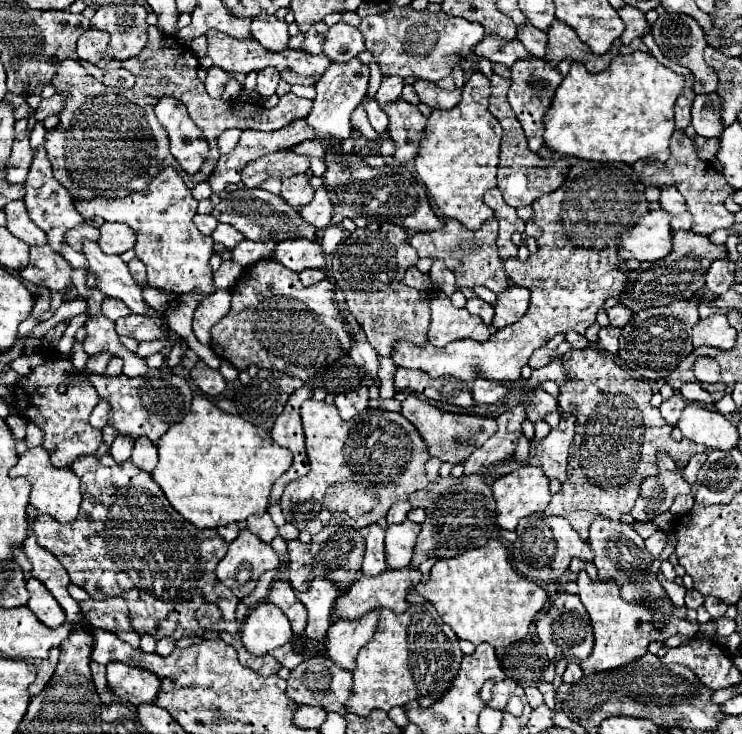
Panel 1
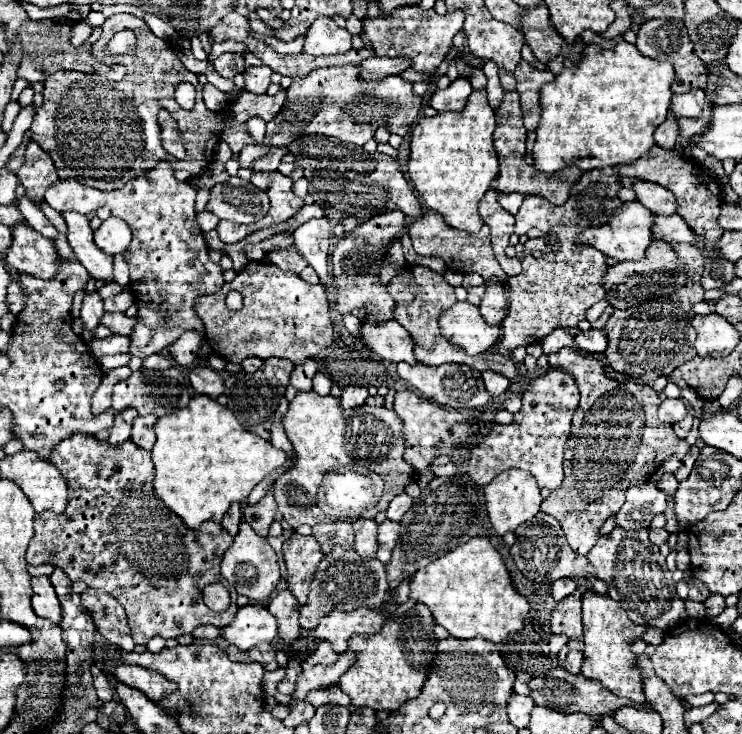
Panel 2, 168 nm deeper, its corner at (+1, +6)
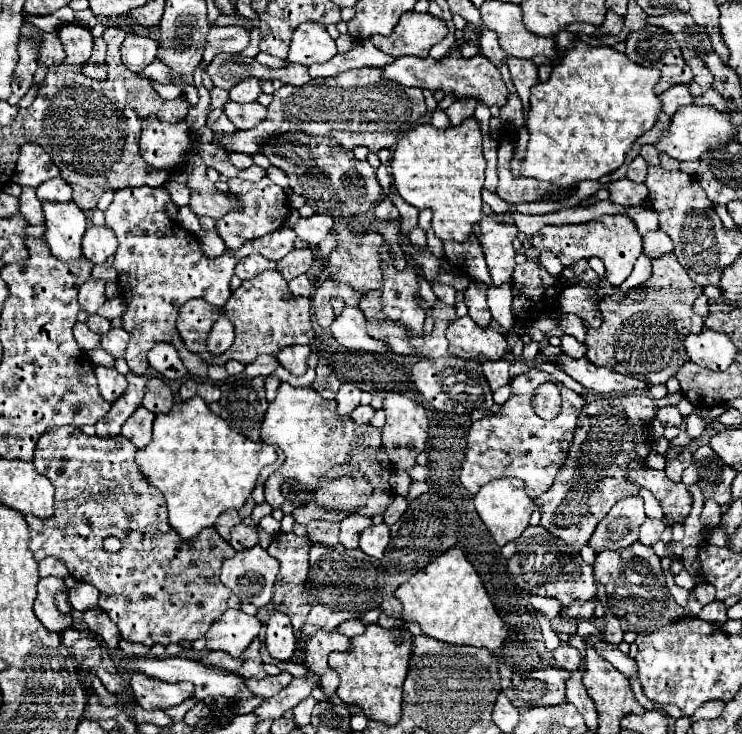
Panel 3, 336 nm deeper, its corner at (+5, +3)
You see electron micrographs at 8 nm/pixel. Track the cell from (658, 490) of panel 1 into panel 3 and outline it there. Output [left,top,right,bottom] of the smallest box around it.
[588,495,644,553]

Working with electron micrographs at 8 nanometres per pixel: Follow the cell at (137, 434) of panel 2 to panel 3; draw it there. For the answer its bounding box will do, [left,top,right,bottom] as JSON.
[122,407,154,447]

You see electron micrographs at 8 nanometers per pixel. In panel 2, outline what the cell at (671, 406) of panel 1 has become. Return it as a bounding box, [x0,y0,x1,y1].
[658,398,688,424]

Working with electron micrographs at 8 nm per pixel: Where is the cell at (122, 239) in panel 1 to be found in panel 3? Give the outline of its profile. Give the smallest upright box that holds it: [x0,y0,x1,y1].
[82,225,118,263]

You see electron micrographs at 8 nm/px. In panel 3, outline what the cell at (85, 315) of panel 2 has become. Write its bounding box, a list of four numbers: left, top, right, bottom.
[78,279,106,315]

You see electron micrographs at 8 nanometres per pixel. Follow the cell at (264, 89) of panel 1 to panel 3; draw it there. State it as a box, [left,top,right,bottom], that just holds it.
[228,77,262,103]

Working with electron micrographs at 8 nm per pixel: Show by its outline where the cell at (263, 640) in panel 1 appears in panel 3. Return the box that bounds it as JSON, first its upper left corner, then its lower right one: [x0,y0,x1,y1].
[206,609,262,657]

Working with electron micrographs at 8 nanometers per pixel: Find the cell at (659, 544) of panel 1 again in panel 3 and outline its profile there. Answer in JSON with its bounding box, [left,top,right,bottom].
[640,519,666,545]

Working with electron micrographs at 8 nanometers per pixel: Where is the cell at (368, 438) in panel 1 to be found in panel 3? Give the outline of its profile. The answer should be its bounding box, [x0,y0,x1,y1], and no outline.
[260,383,392,525]

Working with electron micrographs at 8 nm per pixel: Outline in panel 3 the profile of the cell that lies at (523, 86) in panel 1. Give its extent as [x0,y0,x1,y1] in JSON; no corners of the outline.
[508,55,538,115]

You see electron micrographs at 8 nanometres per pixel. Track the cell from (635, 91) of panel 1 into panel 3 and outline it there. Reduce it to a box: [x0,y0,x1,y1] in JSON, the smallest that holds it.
[520,39,662,187]

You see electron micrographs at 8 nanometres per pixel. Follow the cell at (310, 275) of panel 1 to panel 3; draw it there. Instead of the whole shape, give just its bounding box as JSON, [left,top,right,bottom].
[288,275,312,297]

